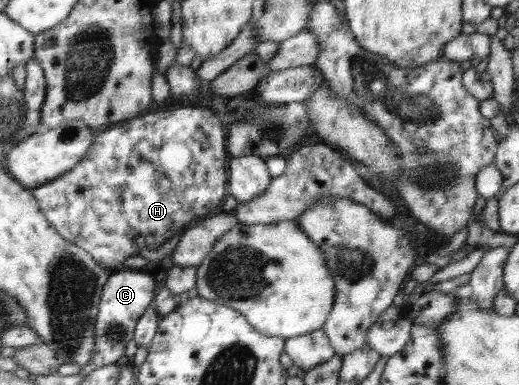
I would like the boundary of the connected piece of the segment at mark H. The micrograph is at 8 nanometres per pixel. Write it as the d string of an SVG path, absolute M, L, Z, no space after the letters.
M182 106L172 111L164 109L164 111L147 113L127 122L120 122L103 128L80 164L77 164L73 170L70 170L62 177L57 177L55 180L38 186L32 190L32 195L35 197L38 207L47 218L48 223L55 228L62 238L84 249L89 255L92 255L98 265L104 268L115 267L123 263L129 256L138 256L140 242L146 244L149 249L158 249L185 225L188 225L191 221L194 222L198 217L207 215L223 202L224 198L228 197L230 155L226 150L226 138L227 132L223 130L216 111L209 107Z

